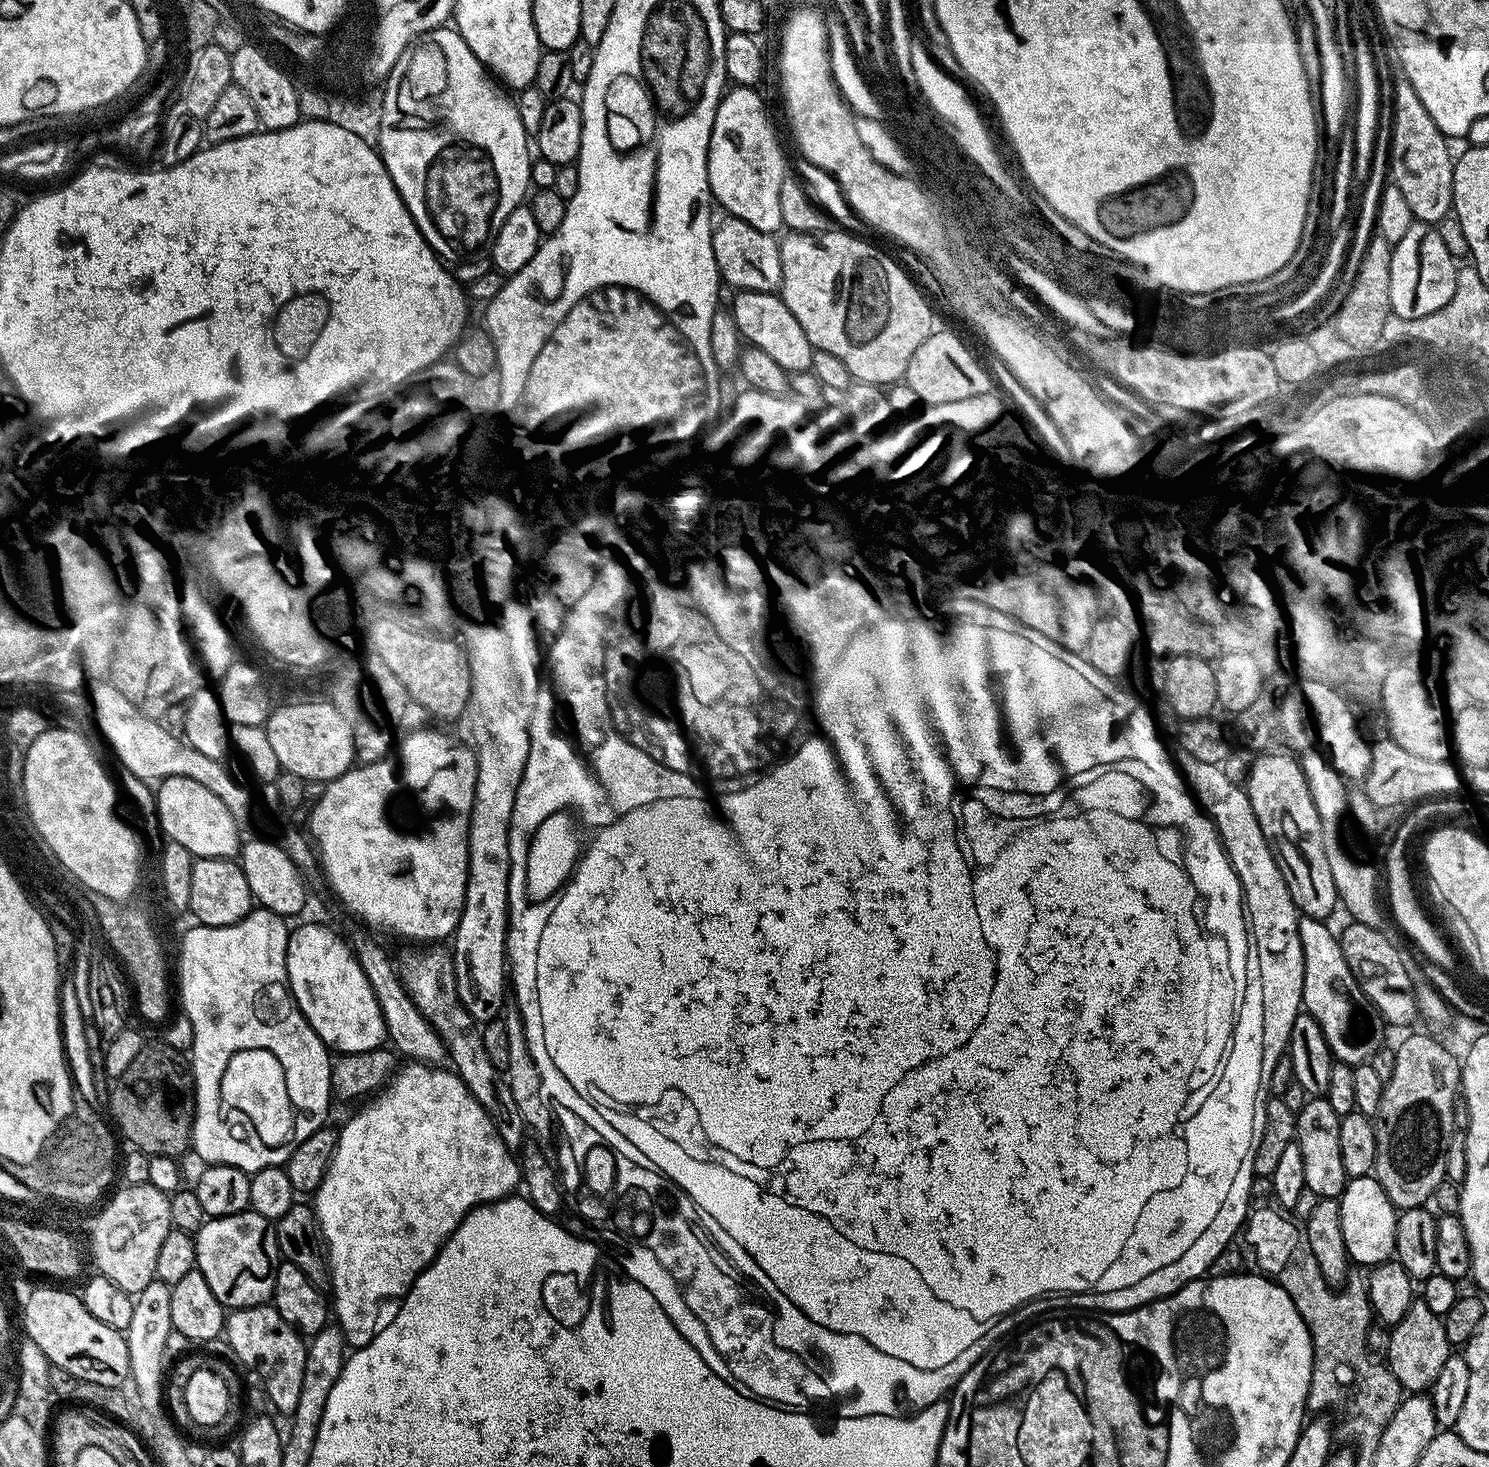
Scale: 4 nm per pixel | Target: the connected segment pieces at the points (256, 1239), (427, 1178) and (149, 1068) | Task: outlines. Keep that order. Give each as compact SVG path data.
M254 1211L239 1212L233 1216L205 1219L202 1230L194 1234L196 1267L206 1278L214 1298L225 1309L253 1308L272 1299L276 1267L282 1262L276 1241L275 1227Z
M408 1062L392 1076L390 1082L384 1085L367 1101L361 1112L356 1112L344 1124L344 1129L339 1129L336 1138L336 1149L332 1155L330 1166L326 1170L326 1178L322 1186L314 1194L314 1207L316 1216L320 1219L320 1229L324 1235L324 1246L328 1253L328 1267L330 1269L330 1296L334 1301L334 1320L345 1341L353 1349L366 1346L370 1341L380 1339L384 1333L389 1333L397 1324L400 1313L409 1305L409 1297L416 1292L416 1283L412 1282L412 1276L424 1268L428 1256L436 1252L436 1244L452 1232L452 1224L464 1216L467 1208L472 1208L476 1200L492 1200L492 1196L500 1196L500 1192L508 1192L508 1188L518 1188L521 1183L521 1165L518 1163L514 1152L507 1148L495 1129L490 1114L475 1100L474 1094L467 1089L455 1071L444 1066L431 1064L417 1064Z
M163 1042L145 1043L143 1050L130 1062L126 1074L118 1077L112 1087L112 1097L108 1104L112 1107L111 1123L118 1129L119 1135L132 1143L135 1151L145 1156L175 1156L183 1157L183 1152L189 1151L192 1143L192 1119L196 1113L196 1089L192 1087L192 1069L189 1061L178 1051Z

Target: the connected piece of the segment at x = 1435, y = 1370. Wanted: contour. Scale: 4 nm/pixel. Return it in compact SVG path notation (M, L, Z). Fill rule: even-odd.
M1422 1298L1415 1299L1397 1324L1390 1330L1389 1344L1384 1358L1403 1391L1420 1394L1431 1389L1433 1382L1441 1373L1446 1358L1452 1355L1452 1345L1446 1336L1443 1317L1436 1315Z

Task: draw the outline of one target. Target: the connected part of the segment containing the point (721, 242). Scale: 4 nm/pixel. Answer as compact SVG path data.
M725 215L724 221L717 223L712 230L714 262L720 271L720 279L737 290L746 292L776 292L782 282L782 258L780 257L780 240L773 233L763 232L736 216Z

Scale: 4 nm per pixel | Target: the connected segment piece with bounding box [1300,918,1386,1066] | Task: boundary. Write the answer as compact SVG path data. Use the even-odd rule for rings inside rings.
M1304 918L1300 921L1300 941L1302 942L1302 958L1304 959L1302 1008L1303 1011L1309 1012L1314 1017L1318 1026L1322 1026L1322 1034L1330 1046L1333 1057L1339 1063L1341 1060L1342 1063L1348 1064L1347 1066L1355 1066L1371 1061L1375 1052L1385 1043L1384 1031L1386 1031L1386 1025L1380 1019L1380 1013L1376 1011L1376 1007L1366 998L1366 994L1362 994L1350 966L1346 966L1346 958L1342 958L1342 946L1337 933L1335 931L1331 932L1327 928L1328 926L1322 920Z

